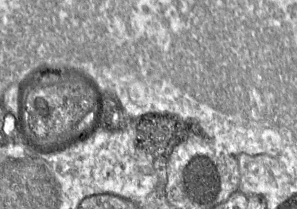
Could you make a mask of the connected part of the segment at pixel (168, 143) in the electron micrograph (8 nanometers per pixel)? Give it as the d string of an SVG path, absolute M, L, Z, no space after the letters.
M147 114L136 122L136 144L154 158L165 157L181 143L188 132L188 125L177 118L162 114Z

